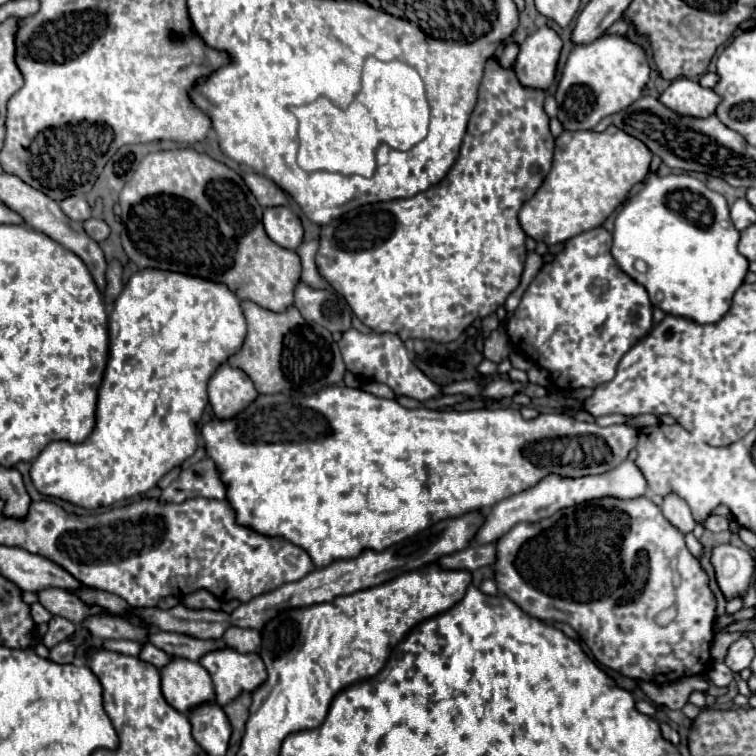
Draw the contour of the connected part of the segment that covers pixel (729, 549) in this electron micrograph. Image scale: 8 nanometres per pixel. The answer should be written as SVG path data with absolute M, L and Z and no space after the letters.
M719 545L711 553L711 563L715 567L717 583L725 599L745 593L753 581L755 559L745 549L739 549L735 545Z

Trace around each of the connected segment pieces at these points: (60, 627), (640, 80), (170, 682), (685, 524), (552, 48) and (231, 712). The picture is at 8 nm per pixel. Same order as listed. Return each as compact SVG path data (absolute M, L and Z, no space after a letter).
M53 617L51 621L49 621L49 629L47 629L47 633L45 633L45 637L42 638L42 643L45 647L55 647L59 641L65 641L67 637L71 637L71 633L75 631L77 627L71 623L71 621L67 621L67 619L63 619L63 617Z
M603 35L591 45L573 47L555 91L555 101L559 107L557 119L567 131L589 131L605 115L619 113L627 105L635 103L647 81L649 65L645 53L627 37Z
M173 657L161 669L161 691L167 703L181 713L191 711L205 701L213 701L215 697L211 677L201 663L181 657Z
M665 497L665 507L661 507L663 515L669 519L669 523L673 527L677 527L683 535L691 533L693 527L695 527L695 521L691 517L691 511L687 507L687 503L681 499L681 497Z
M541 27L531 33L521 45L515 61L515 73L519 83L527 89L547 91L555 79L555 67L561 47L563 43L559 35L549 27Z
M241 693L235 701L231 701L229 705L223 707L225 715L229 717L229 723L231 723L231 741L229 745L235 747L241 743L241 737L245 733L245 723L247 723L247 717L249 717L249 707L251 707L251 693Z

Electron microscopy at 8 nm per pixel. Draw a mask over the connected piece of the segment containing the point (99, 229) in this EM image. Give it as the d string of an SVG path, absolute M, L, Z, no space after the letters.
M89 217L87 221L83 221L83 229L85 229L85 231L89 233L89 237L95 239L95 241L103 241L103 239L107 239L107 235L109 235L107 223L105 223L103 219L99 219L99 217Z

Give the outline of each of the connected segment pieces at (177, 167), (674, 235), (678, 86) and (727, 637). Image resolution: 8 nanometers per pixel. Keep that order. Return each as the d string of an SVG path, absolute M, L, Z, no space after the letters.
M171 149L149 153L135 169L129 183L119 193L121 205L121 243L127 257L139 267L189 273L225 283L239 299L249 299L269 311L293 307L295 287L301 281L301 259L295 251L273 243L263 229L263 207L257 203L243 177L225 163L211 159L195 149Z
M655 175L619 211L611 255L623 273L647 289L653 307L695 323L715 323L729 311L731 299L749 271L749 261L737 251L737 243L739 231L729 217L729 205L723 195L707 189L703 181L689 175Z
M677 79L667 87L659 101L677 115L707 119L715 113L719 105L719 95L713 89L701 87L697 81Z
M717 633L715 635L715 641L713 641L713 645L711 645L711 657L713 657L713 661L715 663L719 663L719 661L723 661L725 659L725 655L727 655L727 649L729 649L729 645L733 643L733 641L737 641L741 637L741 633Z

